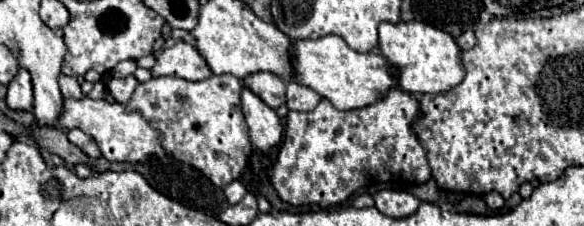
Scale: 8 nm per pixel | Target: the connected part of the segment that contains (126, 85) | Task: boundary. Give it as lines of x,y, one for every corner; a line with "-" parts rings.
127,76
127,78
111,78
109,82
107,82
107,90
109,90
109,94
117,100
117,102
121,102
121,104
125,104
129,98
131,98
131,94
133,94
133,90
137,88
137,80
135,80
135,76

